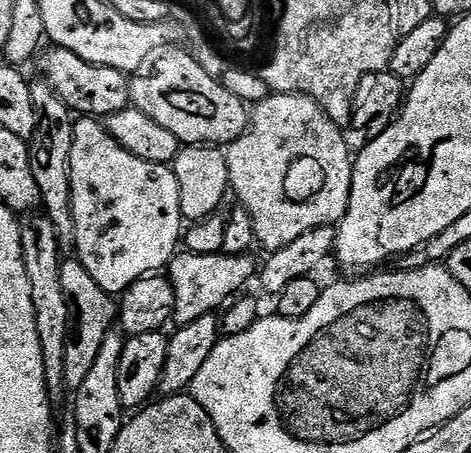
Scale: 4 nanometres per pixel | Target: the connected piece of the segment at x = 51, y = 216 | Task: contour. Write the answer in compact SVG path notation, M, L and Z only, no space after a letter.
M38 79L31 84L32 103L36 103L38 130L34 132L30 146L32 175L36 175L36 187L42 192L41 208L44 215L56 227L58 246L63 254L70 255L74 248L74 216L72 215L72 183L70 182L70 160L72 159L72 139L74 122L72 110L54 93L53 87L45 80Z

